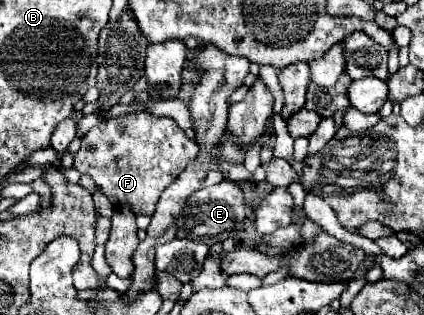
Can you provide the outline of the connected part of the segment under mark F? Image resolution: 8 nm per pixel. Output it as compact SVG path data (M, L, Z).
M138 112L94 126L74 154L74 168L88 174L114 206L130 206L134 214L152 216L162 190L178 178L192 156L198 156L196 140L190 140L172 118Z

